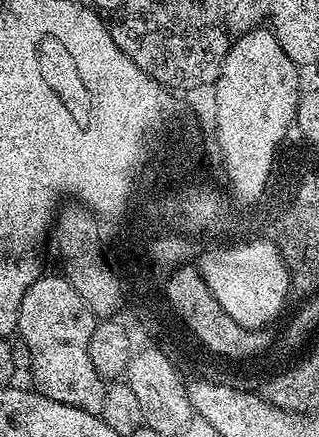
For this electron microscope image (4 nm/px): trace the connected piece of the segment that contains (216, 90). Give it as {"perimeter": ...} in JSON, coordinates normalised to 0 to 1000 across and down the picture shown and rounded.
{"perimeter":[[[799,64],[752,82],[696,140],[696,162],[665,199],[665,314],[683,323],[680,359],[708,373],[724,414],[759,432],[806,439],[821,428],[824,407],[853,407],[843,387],[850,352],[865,336],[893,327],[897,304],[925,286],[940,217],[934,169],[937,153],[900,128],[890,110],[878,110],[859,71],[843,64]]]}

